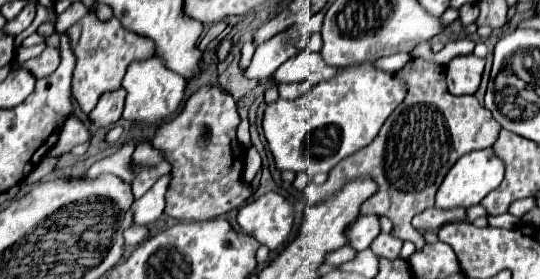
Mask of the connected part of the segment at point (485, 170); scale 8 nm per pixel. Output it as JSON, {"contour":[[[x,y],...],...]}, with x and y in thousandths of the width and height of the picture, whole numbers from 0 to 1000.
{"contour":[[[913,527],[891,534],[891,541],[872,541],[865,556],[857,556],[828,620],[828,634],[820,642],[813,685],[809,685],[809,713],[806,735],[813,749],[835,749],[835,742],[876,742],[883,728],[891,728],[891,713],[909,692],[928,649],[931,649],[931,577],[913,548]]]}

